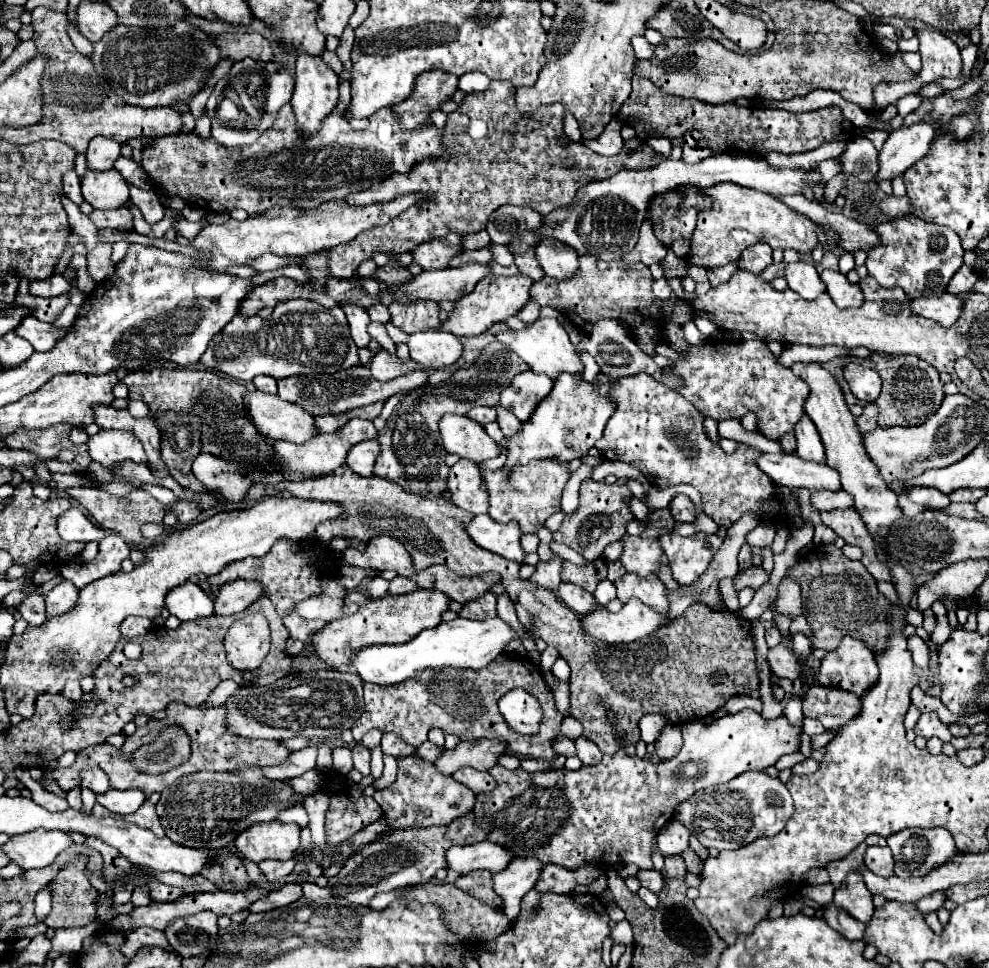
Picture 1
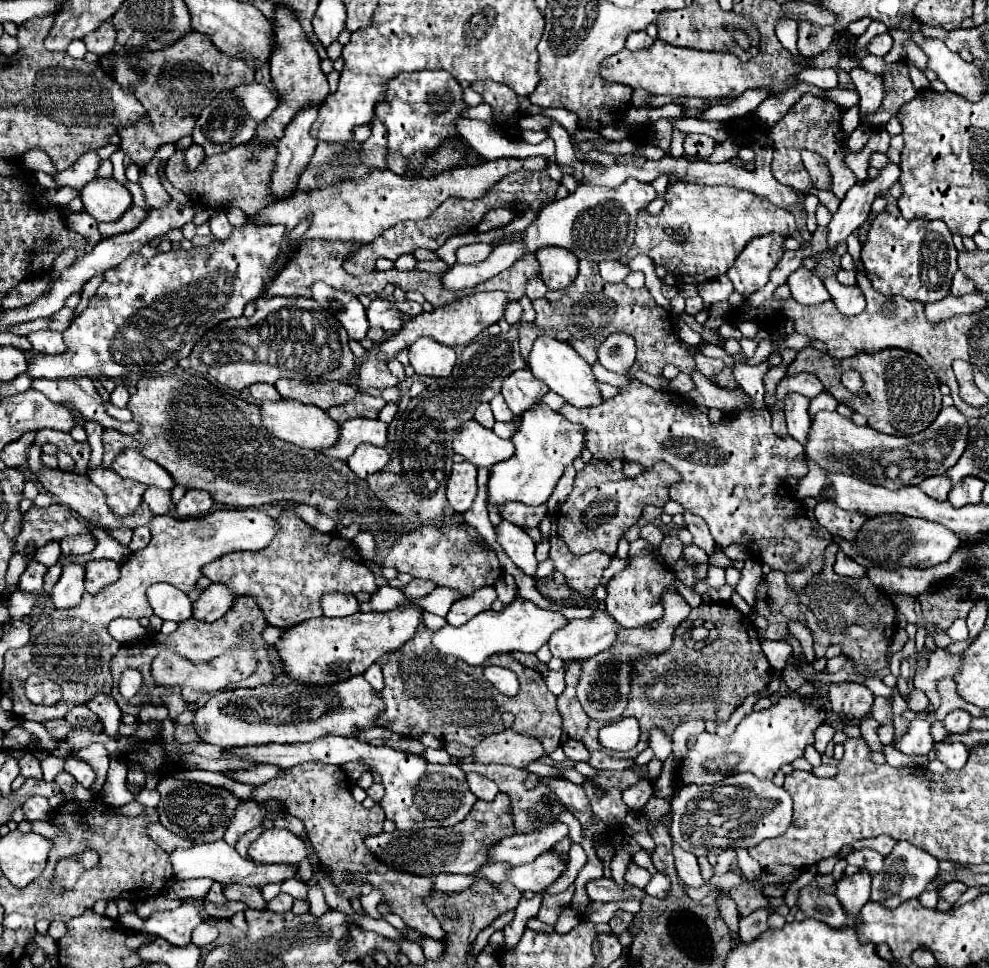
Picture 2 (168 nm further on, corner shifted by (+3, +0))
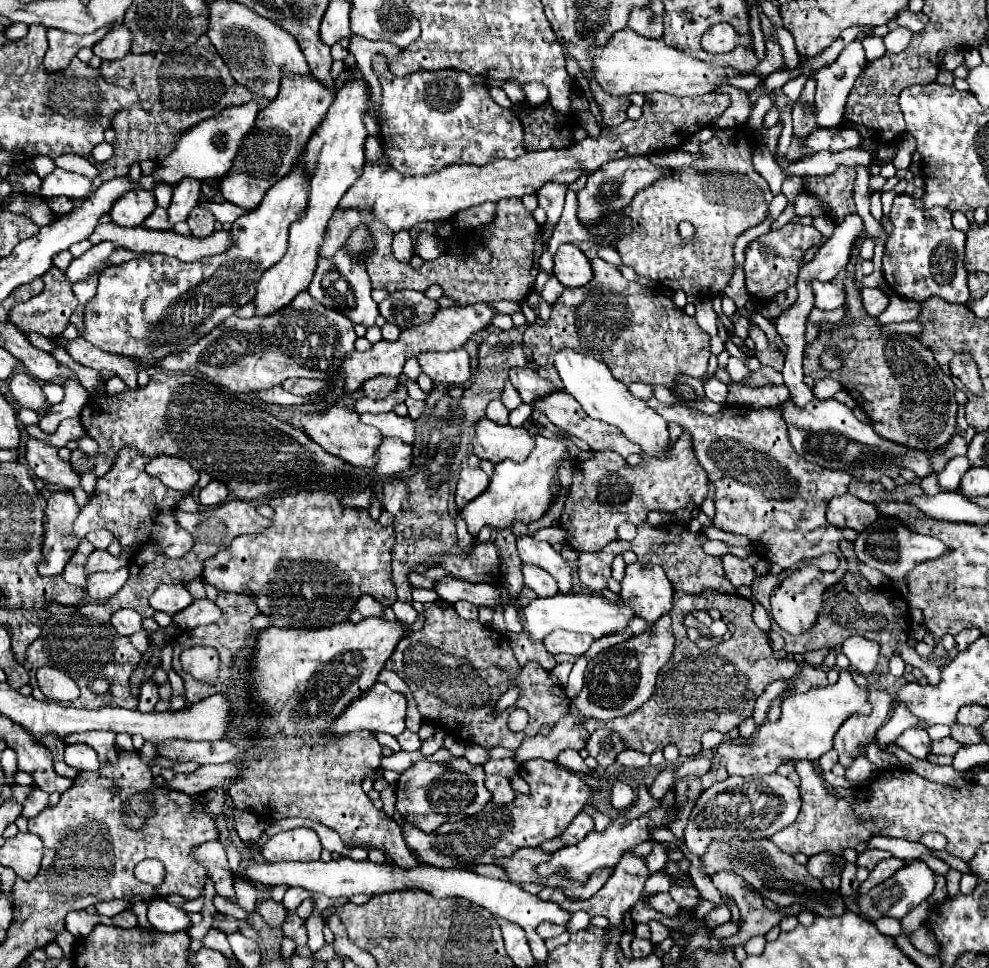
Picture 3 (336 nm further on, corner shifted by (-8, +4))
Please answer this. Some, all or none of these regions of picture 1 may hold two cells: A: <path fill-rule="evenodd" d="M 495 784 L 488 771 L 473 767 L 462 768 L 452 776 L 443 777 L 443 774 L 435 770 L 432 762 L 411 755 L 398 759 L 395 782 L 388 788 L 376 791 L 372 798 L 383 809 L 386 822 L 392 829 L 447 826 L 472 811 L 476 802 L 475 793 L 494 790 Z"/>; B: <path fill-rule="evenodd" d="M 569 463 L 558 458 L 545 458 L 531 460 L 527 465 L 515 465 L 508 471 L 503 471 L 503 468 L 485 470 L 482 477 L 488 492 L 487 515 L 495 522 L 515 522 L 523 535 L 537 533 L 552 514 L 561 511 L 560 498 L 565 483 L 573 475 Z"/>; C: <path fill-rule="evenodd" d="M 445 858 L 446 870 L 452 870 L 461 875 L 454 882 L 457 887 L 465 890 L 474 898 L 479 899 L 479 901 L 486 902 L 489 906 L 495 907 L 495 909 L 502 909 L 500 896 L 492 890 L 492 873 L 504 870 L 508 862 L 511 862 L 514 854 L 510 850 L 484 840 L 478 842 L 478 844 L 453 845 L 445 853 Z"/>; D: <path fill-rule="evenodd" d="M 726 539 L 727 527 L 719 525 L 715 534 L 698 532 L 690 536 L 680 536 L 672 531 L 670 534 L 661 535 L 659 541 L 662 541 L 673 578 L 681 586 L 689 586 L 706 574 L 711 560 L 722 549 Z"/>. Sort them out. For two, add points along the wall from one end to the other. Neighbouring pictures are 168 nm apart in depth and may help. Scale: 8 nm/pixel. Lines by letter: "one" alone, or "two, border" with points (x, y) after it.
A: two, border (451, 776), (463, 784), (474, 793)
B: one
C: two, border (492, 872), (488, 869), (480, 868), (461, 875)
D: one

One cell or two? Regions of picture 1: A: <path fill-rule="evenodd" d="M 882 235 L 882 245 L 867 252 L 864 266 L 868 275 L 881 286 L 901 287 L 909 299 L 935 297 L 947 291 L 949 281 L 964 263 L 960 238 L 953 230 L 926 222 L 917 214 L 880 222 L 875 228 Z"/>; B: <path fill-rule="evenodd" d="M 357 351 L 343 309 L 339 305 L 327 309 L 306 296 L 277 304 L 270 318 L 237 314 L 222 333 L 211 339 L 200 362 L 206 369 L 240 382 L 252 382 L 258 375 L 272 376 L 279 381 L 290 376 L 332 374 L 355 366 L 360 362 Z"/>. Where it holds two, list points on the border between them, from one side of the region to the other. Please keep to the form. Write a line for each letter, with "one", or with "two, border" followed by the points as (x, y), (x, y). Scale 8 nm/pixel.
A: one
B: one

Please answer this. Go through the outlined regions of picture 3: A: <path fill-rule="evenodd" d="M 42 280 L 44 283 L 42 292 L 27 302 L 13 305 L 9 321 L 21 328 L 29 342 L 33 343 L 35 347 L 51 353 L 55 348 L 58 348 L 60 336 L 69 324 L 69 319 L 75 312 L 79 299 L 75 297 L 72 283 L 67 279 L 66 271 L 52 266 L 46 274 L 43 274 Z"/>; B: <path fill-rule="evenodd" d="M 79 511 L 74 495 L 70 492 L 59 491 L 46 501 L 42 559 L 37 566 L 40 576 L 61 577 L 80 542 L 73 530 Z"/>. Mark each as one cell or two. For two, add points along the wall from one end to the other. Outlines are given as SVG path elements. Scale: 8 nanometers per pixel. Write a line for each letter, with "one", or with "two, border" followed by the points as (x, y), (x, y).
A: two, border (24, 332), (36, 331), (57, 342)
B: one

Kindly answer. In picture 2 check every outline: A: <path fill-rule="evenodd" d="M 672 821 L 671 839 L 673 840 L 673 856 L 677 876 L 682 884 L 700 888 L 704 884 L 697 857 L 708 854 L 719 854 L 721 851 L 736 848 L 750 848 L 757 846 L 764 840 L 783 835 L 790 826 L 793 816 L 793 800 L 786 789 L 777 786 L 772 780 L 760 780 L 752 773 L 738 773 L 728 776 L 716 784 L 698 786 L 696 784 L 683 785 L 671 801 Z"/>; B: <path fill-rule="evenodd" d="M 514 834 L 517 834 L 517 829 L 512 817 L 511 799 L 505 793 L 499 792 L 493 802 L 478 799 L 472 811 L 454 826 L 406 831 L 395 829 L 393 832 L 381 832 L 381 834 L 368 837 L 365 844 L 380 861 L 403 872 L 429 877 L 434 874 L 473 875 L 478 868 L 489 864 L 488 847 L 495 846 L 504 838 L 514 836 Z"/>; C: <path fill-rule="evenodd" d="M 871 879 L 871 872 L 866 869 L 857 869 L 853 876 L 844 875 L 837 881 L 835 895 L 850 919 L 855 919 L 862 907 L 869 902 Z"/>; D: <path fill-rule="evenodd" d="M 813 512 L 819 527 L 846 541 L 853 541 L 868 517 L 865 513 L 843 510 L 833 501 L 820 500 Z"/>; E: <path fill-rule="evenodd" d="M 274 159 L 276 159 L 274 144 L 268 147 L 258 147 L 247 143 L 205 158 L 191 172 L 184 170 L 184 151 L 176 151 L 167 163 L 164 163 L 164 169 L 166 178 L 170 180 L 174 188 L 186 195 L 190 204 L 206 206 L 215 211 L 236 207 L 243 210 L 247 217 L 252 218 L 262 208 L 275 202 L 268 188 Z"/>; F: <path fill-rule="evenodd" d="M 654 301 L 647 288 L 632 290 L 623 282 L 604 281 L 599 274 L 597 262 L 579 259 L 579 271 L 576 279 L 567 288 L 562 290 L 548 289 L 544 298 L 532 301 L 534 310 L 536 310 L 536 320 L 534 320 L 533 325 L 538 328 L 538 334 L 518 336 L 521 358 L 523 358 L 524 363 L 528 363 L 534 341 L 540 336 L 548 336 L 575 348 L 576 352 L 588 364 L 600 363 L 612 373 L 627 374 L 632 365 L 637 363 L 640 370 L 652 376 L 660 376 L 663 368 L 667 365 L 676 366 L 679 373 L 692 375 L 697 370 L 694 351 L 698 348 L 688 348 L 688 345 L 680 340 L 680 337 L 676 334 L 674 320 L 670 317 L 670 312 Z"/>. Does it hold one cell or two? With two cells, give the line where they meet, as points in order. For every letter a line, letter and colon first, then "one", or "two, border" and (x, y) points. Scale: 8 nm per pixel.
A: two, border (673, 843), (675, 842), (683, 849), (697, 856)
B: one
C: one
D: one
E: one
F: two, border (598, 362), (597, 347), (611, 333), (616, 332), (625, 332), (634, 338), (635, 362)

